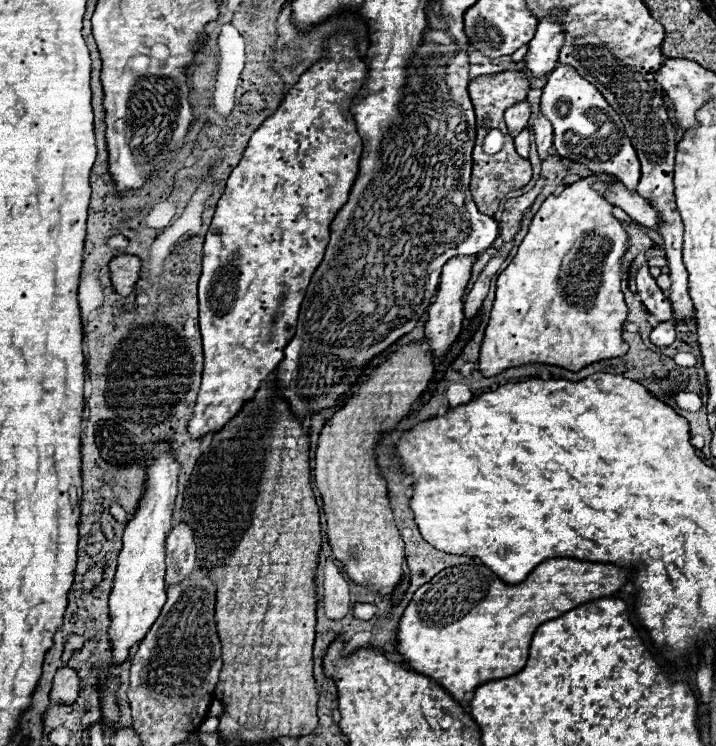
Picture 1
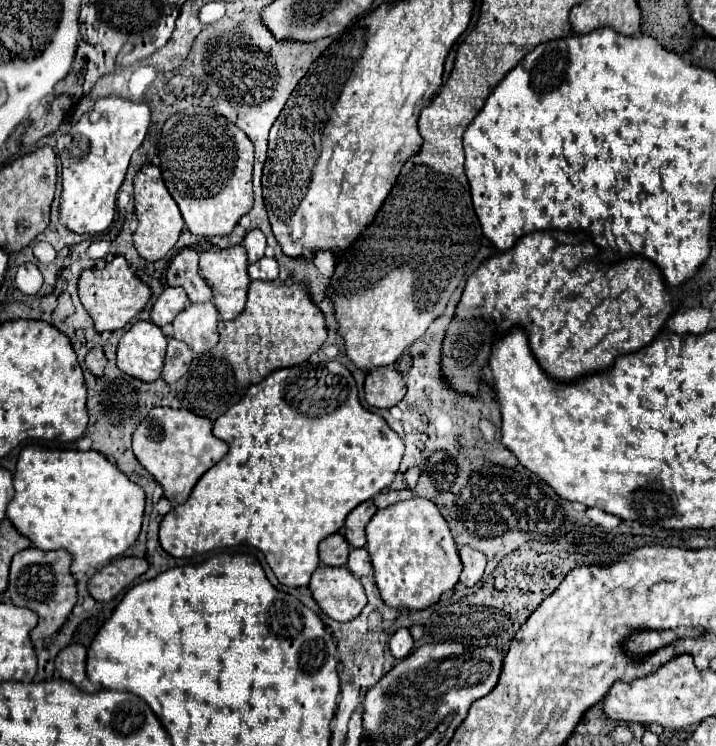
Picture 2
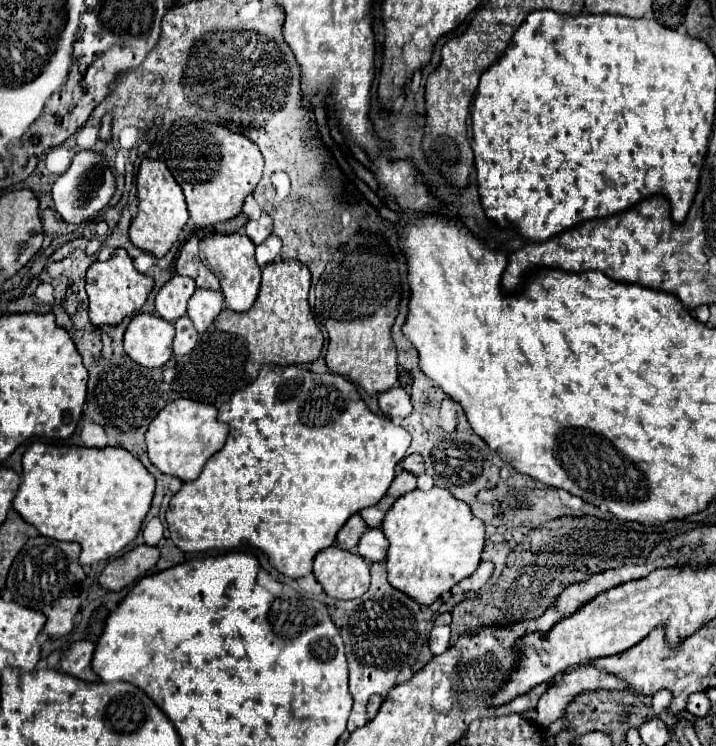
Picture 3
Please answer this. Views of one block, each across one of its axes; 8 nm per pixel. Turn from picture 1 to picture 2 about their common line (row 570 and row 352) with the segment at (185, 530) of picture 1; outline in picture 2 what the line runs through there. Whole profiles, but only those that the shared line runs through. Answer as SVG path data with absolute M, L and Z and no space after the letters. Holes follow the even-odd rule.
M168 338L168 350L166 350L166 358L164 358L164 370L162 370L162 378L168 384L174 384L176 380L180 380L192 362L192 350L174 338Z

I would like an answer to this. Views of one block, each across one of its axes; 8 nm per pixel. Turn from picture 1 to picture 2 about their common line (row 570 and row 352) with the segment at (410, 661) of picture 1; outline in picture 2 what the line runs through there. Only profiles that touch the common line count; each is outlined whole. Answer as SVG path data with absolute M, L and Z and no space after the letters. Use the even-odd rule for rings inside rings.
M544 230L526 234L508 252L484 260L468 278L442 342L442 372L452 390L478 396L494 338L512 328L526 330L540 368L560 382L598 374L616 356L650 344L672 312L660 270L642 256L612 264L602 264L596 256L598 248L586 234Z

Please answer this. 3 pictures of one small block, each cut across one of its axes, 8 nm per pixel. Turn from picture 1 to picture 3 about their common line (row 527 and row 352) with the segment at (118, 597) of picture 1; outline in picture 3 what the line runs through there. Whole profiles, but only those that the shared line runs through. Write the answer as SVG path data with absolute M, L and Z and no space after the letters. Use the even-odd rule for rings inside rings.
M136 314L124 334L126 354L146 368L160 368L172 356L174 326L154 314Z

